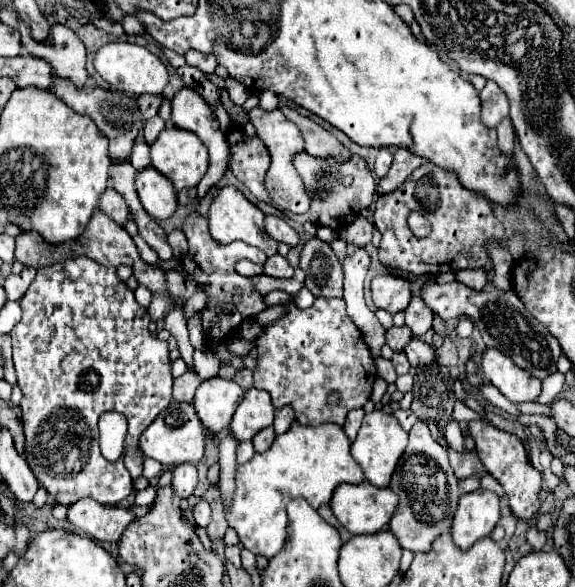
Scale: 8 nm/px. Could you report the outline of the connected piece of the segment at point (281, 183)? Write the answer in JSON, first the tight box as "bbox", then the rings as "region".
{"bbox":[249,107,311,213],"region":[[[255,107],[255,109],[249,111],[249,119],[257,127],[257,135],[267,145],[267,149],[271,153],[271,159],[273,159],[273,167],[269,167],[269,171],[265,175],[265,191],[269,193],[269,197],[273,199],[273,203],[279,209],[285,209],[285,211],[291,211],[291,213],[305,213],[305,211],[309,211],[309,207],[311,207],[311,193],[309,193],[309,189],[305,189],[305,183],[301,181],[297,169],[293,167],[295,155],[305,151],[301,131],[297,129],[297,125],[287,121],[287,117],[279,109],[263,111],[261,107]]]}

